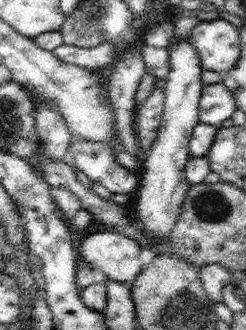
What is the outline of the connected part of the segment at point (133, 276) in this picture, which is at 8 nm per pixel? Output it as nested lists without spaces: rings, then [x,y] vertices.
[[[119,232],[92,233],[79,247],[81,263],[107,274],[109,279],[135,282],[145,270],[141,252],[145,247],[134,237]]]

